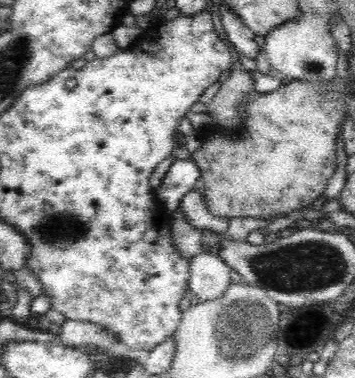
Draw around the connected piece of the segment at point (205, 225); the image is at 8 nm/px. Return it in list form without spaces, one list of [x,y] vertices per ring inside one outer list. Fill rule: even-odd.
[[[201,188],[188,192],[181,201],[180,209],[184,211],[186,219],[200,231],[210,230],[223,234],[230,226],[230,217],[218,216],[210,211]]]

